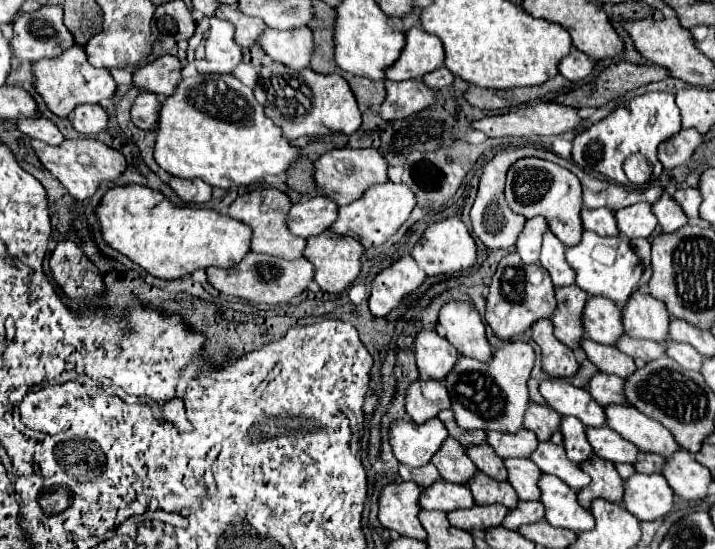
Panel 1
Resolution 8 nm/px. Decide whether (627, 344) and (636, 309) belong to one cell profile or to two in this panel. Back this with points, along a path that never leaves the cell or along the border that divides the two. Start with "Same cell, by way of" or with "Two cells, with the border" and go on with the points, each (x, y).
Two cells, with the border (624, 334), (629, 335), (629, 337), (634, 337), (637, 339), (648, 339), (651, 341), (656, 341), (657, 343), (664, 344)

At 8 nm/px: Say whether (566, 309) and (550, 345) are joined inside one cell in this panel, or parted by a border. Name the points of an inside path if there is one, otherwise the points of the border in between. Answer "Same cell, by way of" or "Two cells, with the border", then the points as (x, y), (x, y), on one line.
Two cells, with the border (550, 318), (555, 337), (575, 352), (580, 365)

